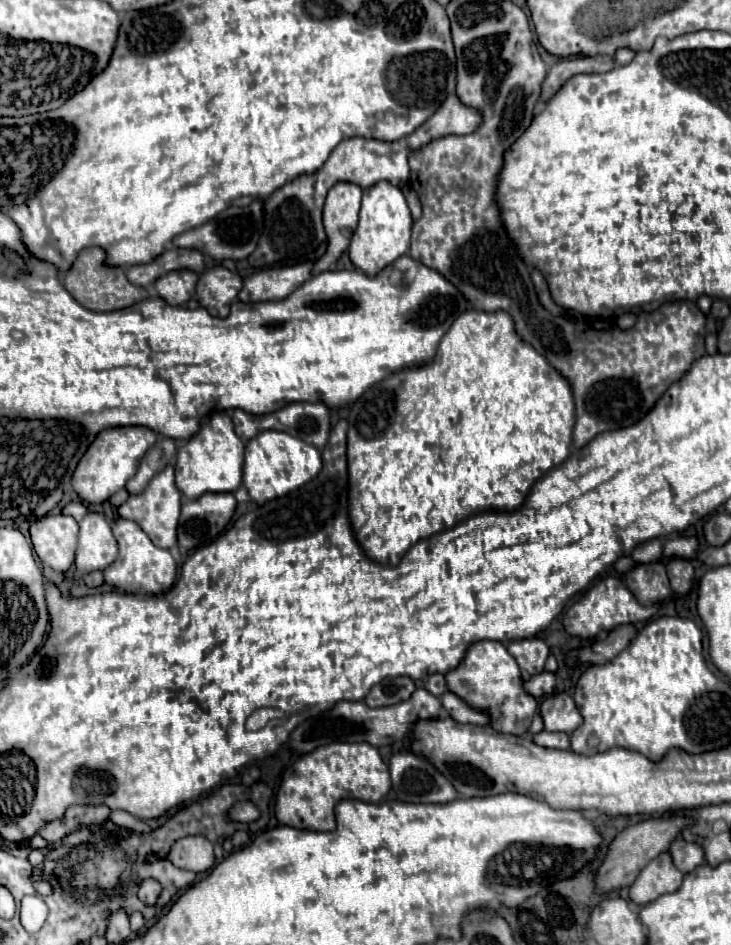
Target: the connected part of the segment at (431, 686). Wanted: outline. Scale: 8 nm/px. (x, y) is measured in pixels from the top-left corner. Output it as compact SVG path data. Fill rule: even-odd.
M431 674L425 682L425 688L433 694L433 696L441 696L447 688L445 688L445 678L443 674Z

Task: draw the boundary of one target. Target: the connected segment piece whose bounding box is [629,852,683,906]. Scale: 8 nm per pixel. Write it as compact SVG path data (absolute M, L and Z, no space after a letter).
M663 852L659 858L651 860L643 868L643 872L633 882L629 896L637 906L645 906L663 894L677 892L681 882L683 882L683 872L679 872L673 866L669 852Z

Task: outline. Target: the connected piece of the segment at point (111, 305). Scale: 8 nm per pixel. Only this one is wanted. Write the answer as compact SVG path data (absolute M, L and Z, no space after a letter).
M85 248L83 252L79 252L77 260L73 262L73 266L67 270L63 284L67 288L67 292L85 308L95 310L95 312L109 312L109 310L119 310L119 308L127 308L139 300L147 298L145 288L141 286L133 286L127 278L123 268L119 266L107 266L105 264L105 252L101 248Z

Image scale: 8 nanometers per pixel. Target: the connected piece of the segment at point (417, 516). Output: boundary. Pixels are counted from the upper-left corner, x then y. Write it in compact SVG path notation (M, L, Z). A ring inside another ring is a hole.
M505 310L461 312L431 362L383 378L351 406L349 518L359 544L371 560L397 566L415 542L453 528L467 516L519 508L531 484L569 456L573 426L575 400L569 380L515 332L511 316Z

